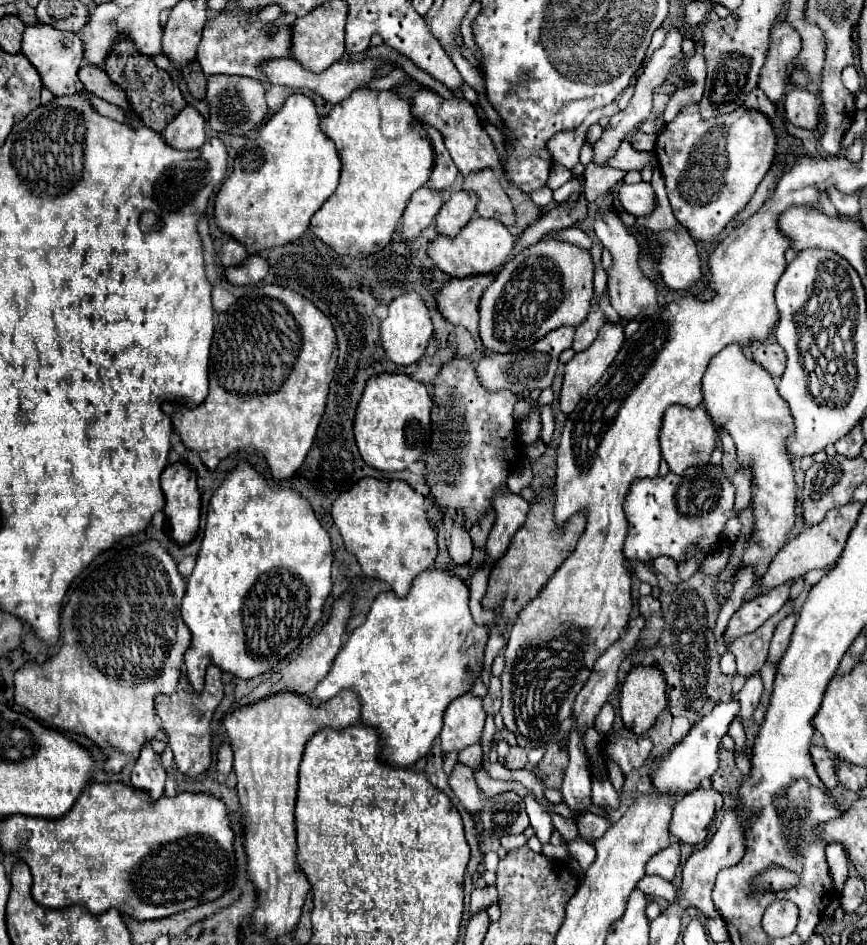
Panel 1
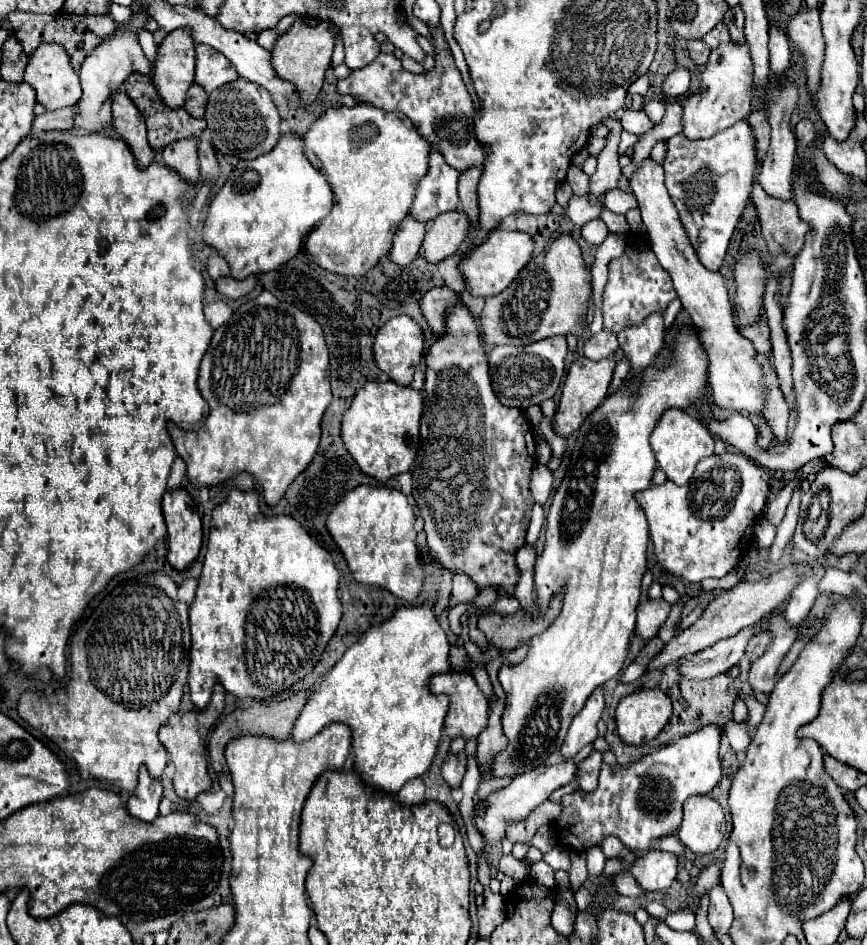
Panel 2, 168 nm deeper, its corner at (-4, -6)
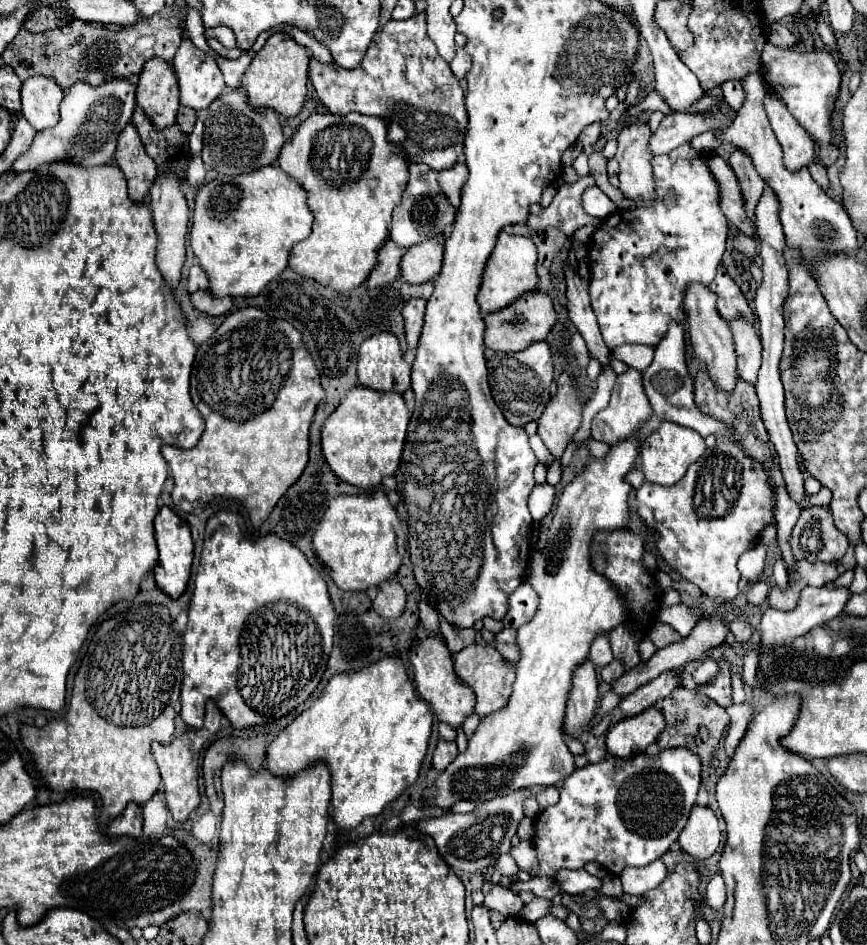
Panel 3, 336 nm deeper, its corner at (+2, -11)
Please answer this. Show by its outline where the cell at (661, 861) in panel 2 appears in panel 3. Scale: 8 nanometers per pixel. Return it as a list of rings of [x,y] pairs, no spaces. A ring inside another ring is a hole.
[[[655,860],[655,862],[647,864],[645,868],[627,866],[619,878],[623,884],[623,892],[643,896],[645,892],[657,888],[665,880],[665,876],[667,876],[667,870],[665,870],[663,862]]]

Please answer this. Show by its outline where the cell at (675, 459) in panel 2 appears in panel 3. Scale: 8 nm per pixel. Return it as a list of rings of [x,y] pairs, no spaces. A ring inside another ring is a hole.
[[[661,422],[661,426],[641,442],[641,466],[643,466],[641,470],[647,482],[673,486],[683,478],[689,464],[699,460],[703,452],[705,452],[705,442],[695,430],[679,426],[675,422]]]

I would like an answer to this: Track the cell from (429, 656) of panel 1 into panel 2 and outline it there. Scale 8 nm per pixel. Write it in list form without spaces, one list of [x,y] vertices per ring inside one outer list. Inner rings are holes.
[[[429,603],[415,607],[397,607],[393,617],[375,627],[369,627],[361,635],[361,639],[353,647],[349,647],[337,661],[337,665],[323,677],[293,727],[293,739],[305,741],[329,723],[347,723],[353,729],[351,745],[355,751],[355,767],[363,775],[363,781],[375,789],[395,795],[407,781],[423,775],[437,753],[443,721],[449,709],[449,697],[433,695],[429,689],[429,681],[439,673],[455,671],[449,661],[449,649],[451,643]]]

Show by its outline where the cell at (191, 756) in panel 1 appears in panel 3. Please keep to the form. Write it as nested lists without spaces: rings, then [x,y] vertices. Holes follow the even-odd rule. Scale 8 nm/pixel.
[[[213,700],[207,702],[205,710],[205,726],[201,730],[189,730],[183,736],[175,738],[169,746],[161,746],[153,742],[153,758],[157,762],[161,780],[163,780],[163,792],[165,792],[165,802],[169,806],[169,812],[175,822],[183,824],[187,822],[189,814],[199,806],[199,786],[197,786],[197,766],[199,766],[199,754],[207,746],[207,742],[219,732],[219,722],[221,722],[221,710],[215,706]]]

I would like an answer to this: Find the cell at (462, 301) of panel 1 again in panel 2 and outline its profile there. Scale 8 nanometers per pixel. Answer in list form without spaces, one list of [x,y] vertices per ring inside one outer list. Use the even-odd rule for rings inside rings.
[[[435,287],[425,293],[421,301],[421,311],[427,323],[431,325],[433,333],[445,333],[445,315],[449,313],[449,309],[457,305],[461,305],[461,297],[453,293],[449,287]]]

